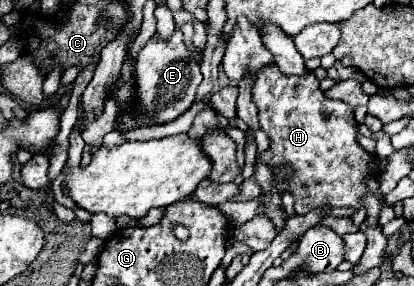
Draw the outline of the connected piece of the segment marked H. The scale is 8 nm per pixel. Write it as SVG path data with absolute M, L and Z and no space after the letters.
M276 64L272 68L264 68L260 76L256 78L252 86L252 100L258 108L260 128L270 138L270 148L262 154L258 154L258 160L266 164L268 168L292 168L292 176L288 180L276 180L276 188L280 192L290 192L294 196L294 208L296 214L306 214L314 208L362 208L366 210L366 222L368 226L376 226L380 218L380 210L386 204L384 194L372 192L366 184L368 176L378 176L378 158L370 152L366 152L358 140L356 140L356 120L354 120L354 108L340 102L330 100L320 90L320 84L316 76L310 72L310 76L284 76Z

